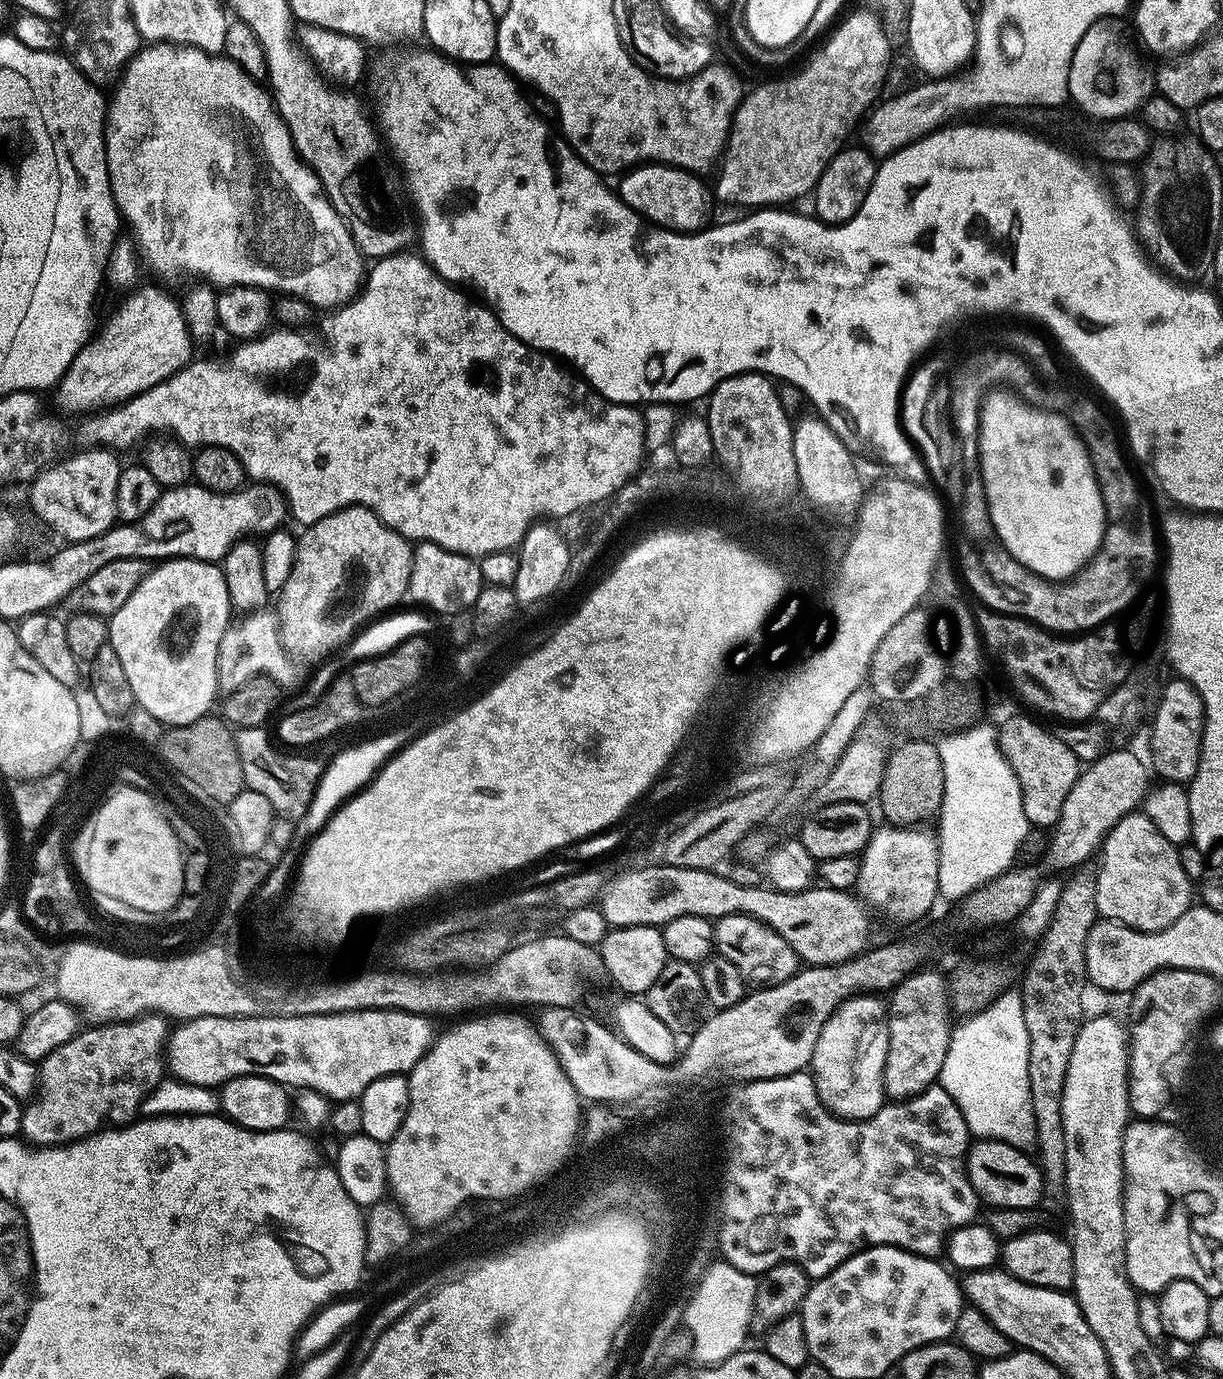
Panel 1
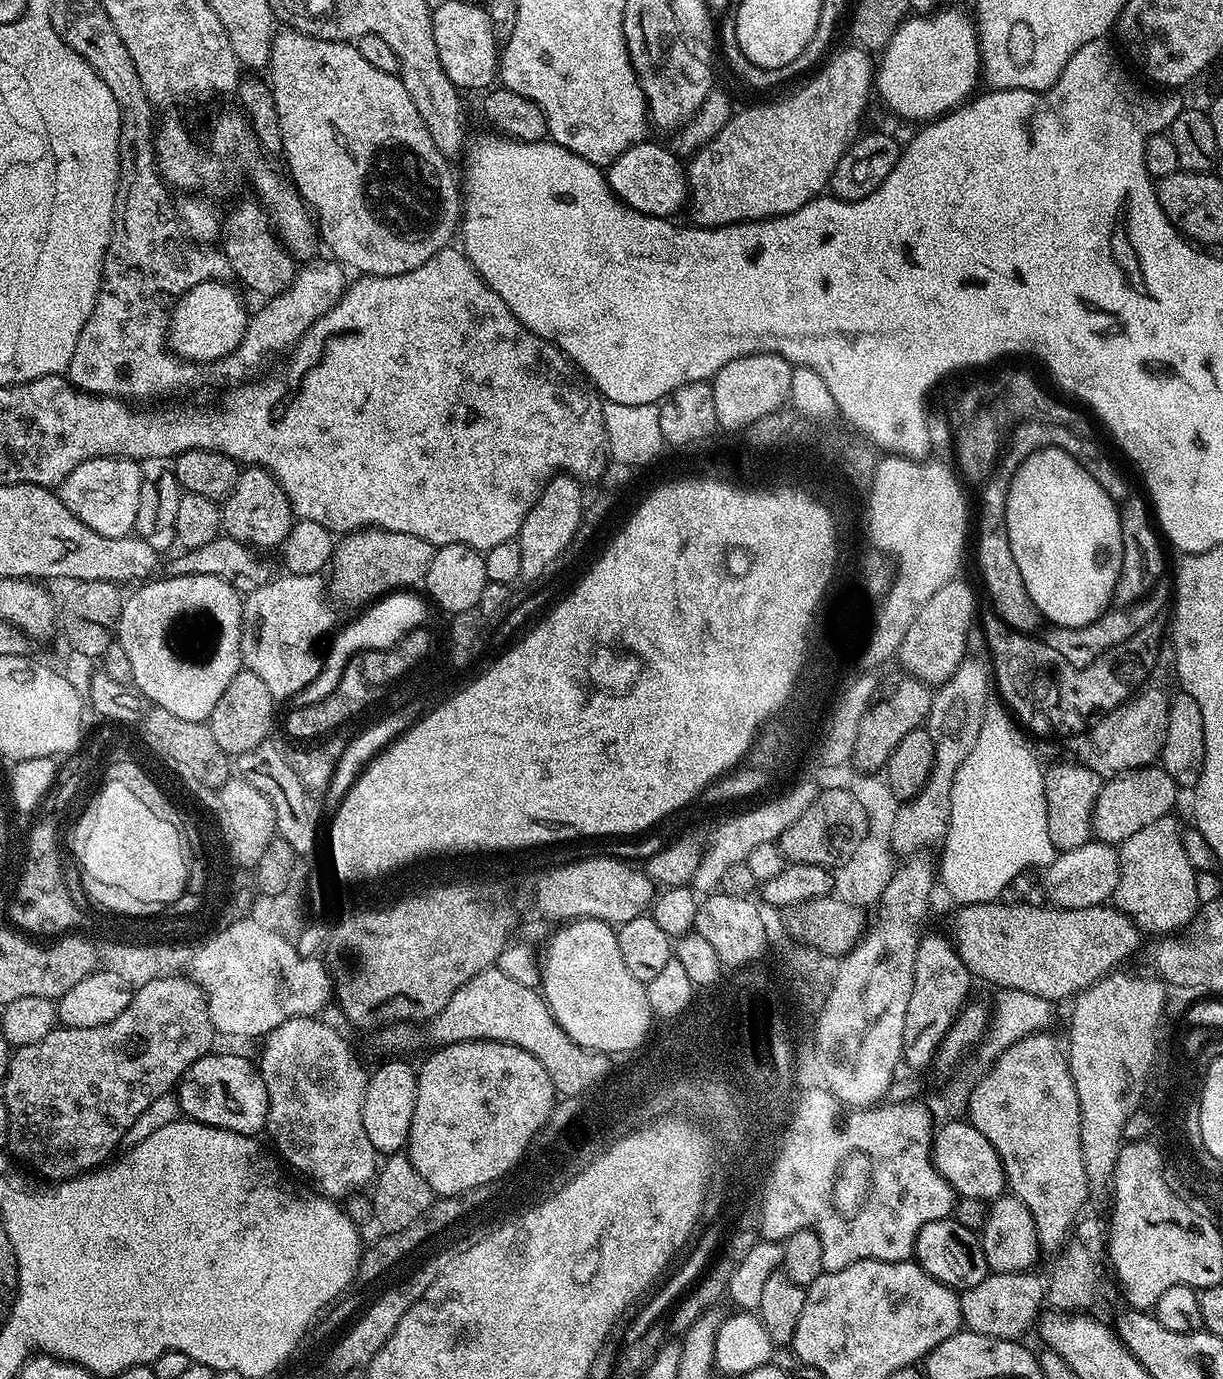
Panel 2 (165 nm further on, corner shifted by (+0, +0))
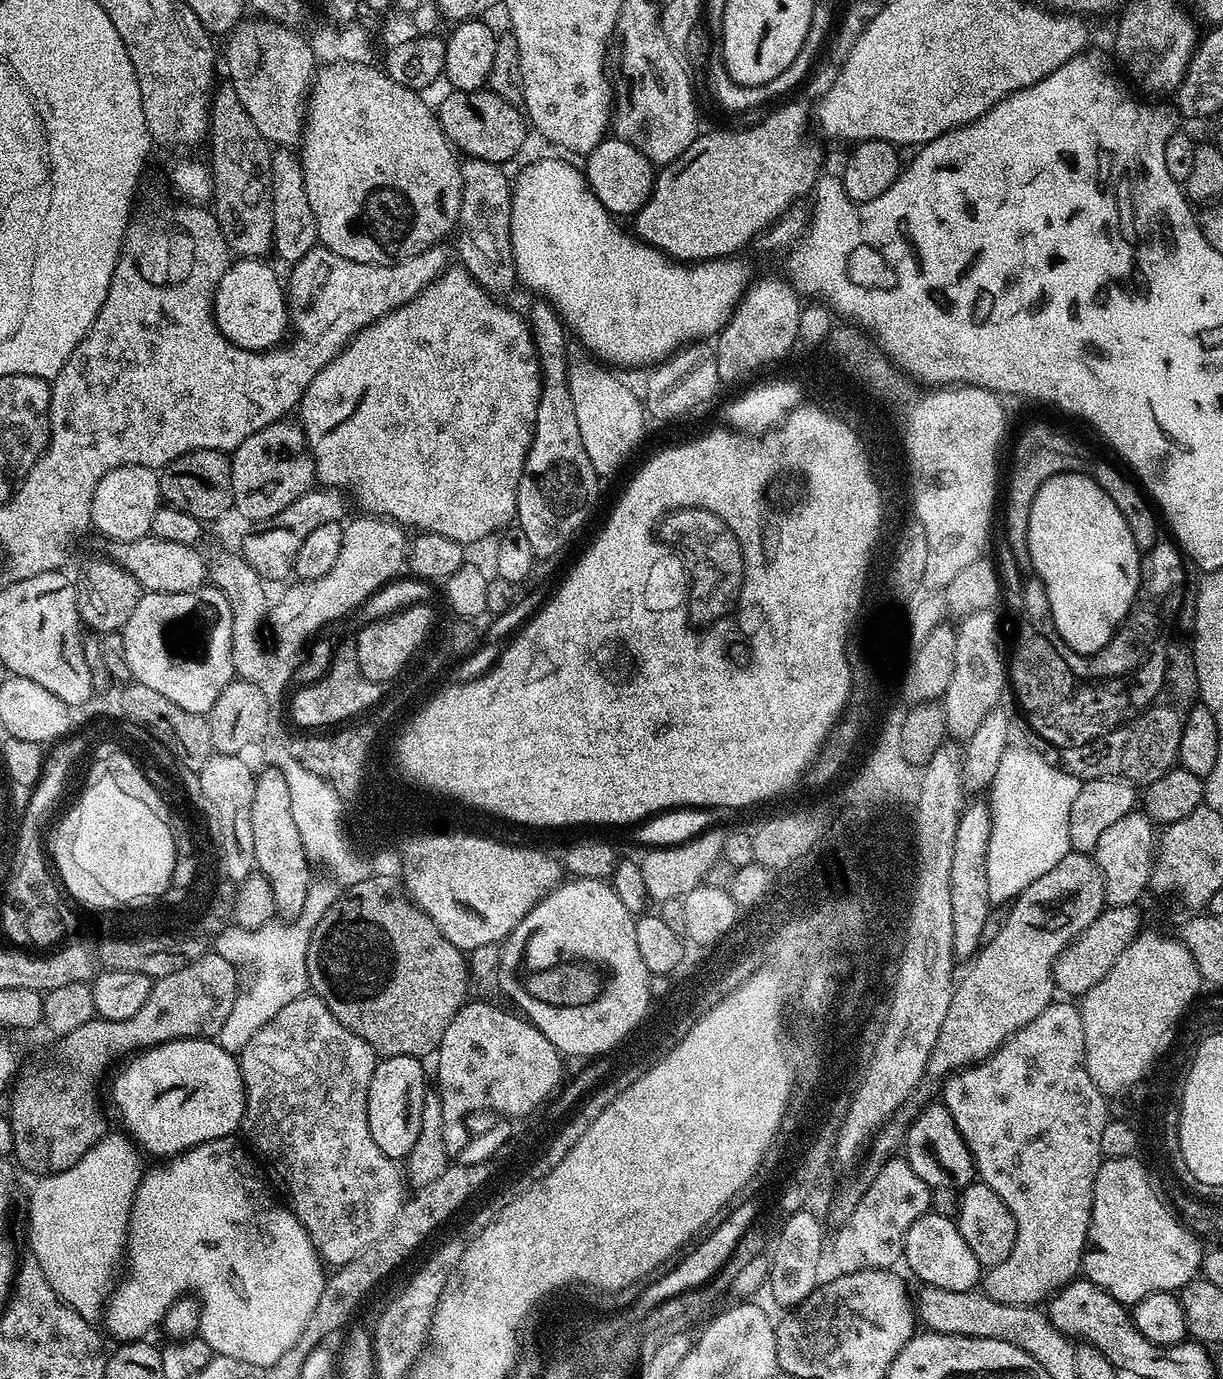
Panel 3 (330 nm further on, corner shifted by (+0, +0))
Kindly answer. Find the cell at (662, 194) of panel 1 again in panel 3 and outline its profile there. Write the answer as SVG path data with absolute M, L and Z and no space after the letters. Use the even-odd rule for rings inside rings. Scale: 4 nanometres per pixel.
M605 138L597 148L587 153L586 160L588 165L583 165L582 171L604 209L617 218L635 217L652 193L654 165L641 152L634 150L634 146L615 138Z

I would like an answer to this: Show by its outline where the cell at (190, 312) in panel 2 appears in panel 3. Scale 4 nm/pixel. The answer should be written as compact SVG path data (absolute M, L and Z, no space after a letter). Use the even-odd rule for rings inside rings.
M236 258L231 261L222 282L216 287L214 314L218 330L232 344L251 352L266 352L277 347L290 332L290 300L282 276L264 258Z

